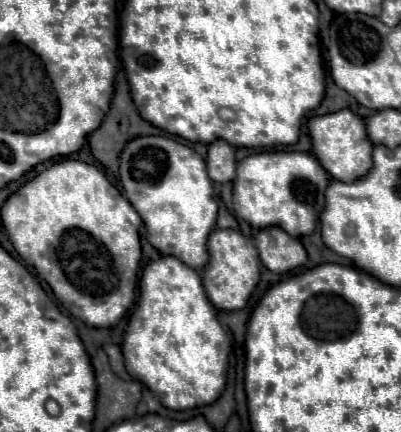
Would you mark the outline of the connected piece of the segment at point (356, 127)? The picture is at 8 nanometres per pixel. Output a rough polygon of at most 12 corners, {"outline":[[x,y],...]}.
{"outline":[[348,108],[308,122],[324,170],[354,182],[370,172],[372,142]]}

